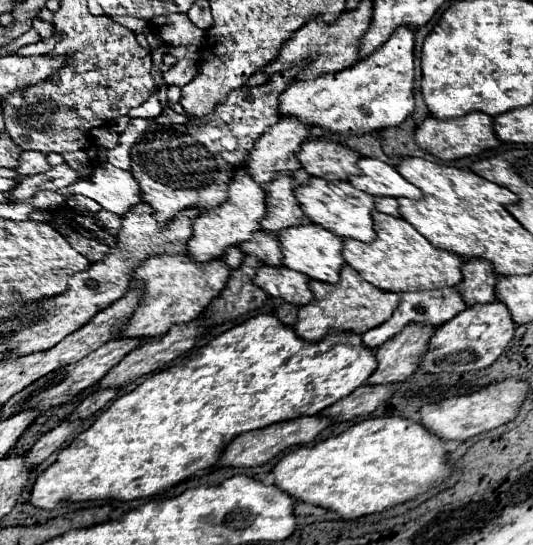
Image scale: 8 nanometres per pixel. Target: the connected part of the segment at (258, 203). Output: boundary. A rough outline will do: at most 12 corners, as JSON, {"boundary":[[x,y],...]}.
{"boundary":[[237,167],[229,197],[193,221],[195,261],[223,257],[267,213],[265,189]]}

